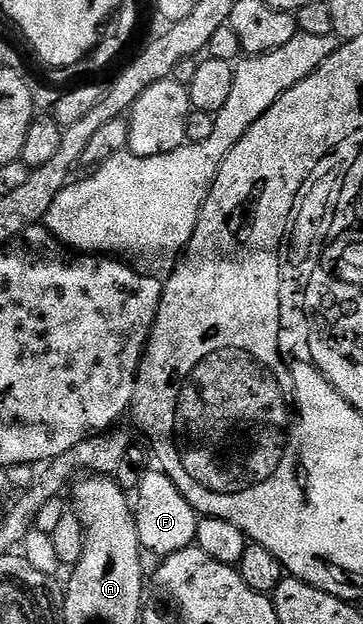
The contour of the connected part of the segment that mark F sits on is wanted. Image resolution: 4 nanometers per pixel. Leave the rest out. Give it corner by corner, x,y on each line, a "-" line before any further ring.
157,469
145,474
139,483
137,497
133,501
135,526
140,546
148,554
156,553
156,558
162,559
195,545
200,514
195,512
194,507
187,502
185,495
181,494
167,474

